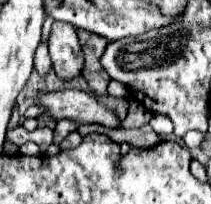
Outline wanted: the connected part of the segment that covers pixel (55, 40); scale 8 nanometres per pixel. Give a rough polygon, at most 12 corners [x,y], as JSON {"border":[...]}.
{"border":[[52,23],[48,39],[56,75],[80,75],[84,55],[72,23]]}

